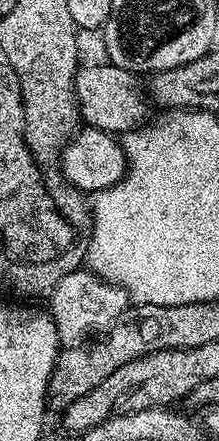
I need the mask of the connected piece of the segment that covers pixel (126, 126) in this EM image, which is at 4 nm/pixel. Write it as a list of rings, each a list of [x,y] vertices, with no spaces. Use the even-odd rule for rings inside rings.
[[[111,63],[104,65],[81,64],[76,70],[74,88],[80,104],[80,120],[85,126],[101,129],[103,133],[123,135],[140,128],[149,116],[145,90],[137,74]]]

